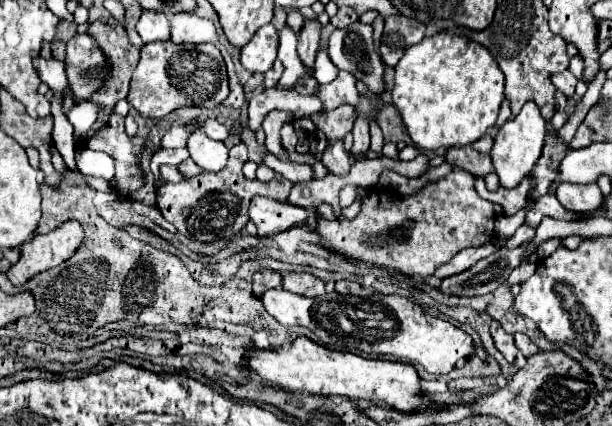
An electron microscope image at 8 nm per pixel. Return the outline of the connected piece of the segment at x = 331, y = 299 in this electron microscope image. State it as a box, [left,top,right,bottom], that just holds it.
[262,288,472,374]

